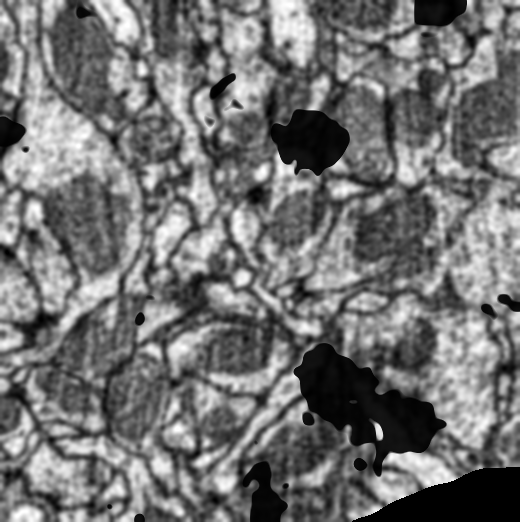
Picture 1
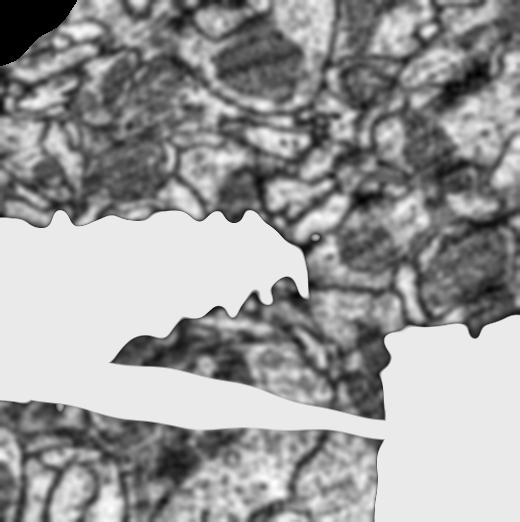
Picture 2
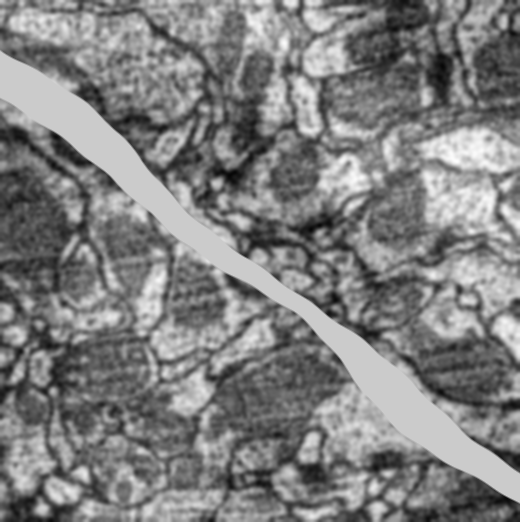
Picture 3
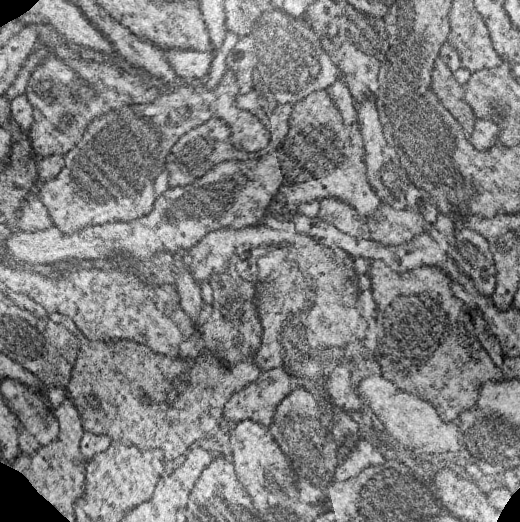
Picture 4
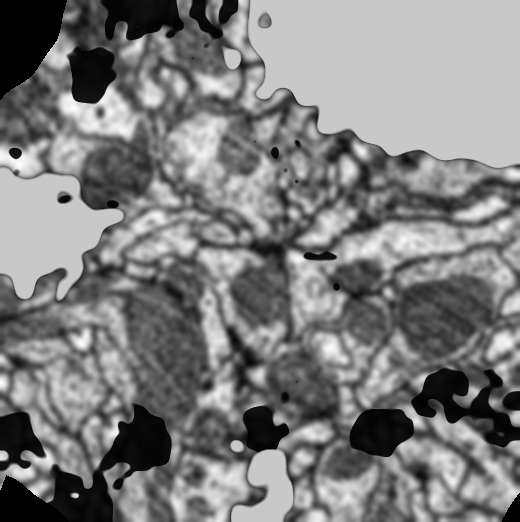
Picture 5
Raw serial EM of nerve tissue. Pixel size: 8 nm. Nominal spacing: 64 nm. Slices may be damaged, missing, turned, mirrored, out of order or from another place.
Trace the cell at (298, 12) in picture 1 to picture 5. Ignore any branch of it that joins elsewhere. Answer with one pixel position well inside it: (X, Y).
(100, 108)

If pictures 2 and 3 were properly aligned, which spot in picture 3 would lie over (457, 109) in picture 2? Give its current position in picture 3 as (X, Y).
(439, 228)

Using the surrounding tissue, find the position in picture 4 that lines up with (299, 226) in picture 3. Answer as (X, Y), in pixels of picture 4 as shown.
(337, 253)

